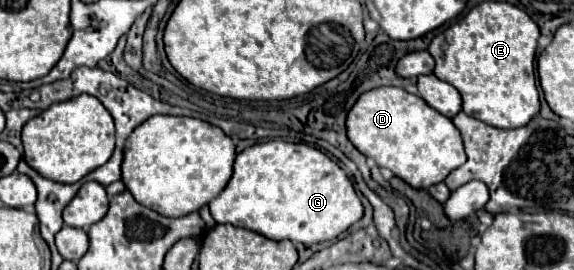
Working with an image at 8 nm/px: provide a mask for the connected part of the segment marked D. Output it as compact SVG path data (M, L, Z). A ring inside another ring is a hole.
M378 87L362 93L354 103L354 107L348 111L346 131L348 139L356 145L356 149L362 155L374 159L378 167L390 169L396 177L400 177L414 189L428 189L430 185L444 181L450 171L454 171L466 161L462 137L460 131L454 127L454 123L436 109L432 109L422 97L412 95L400 87Z

